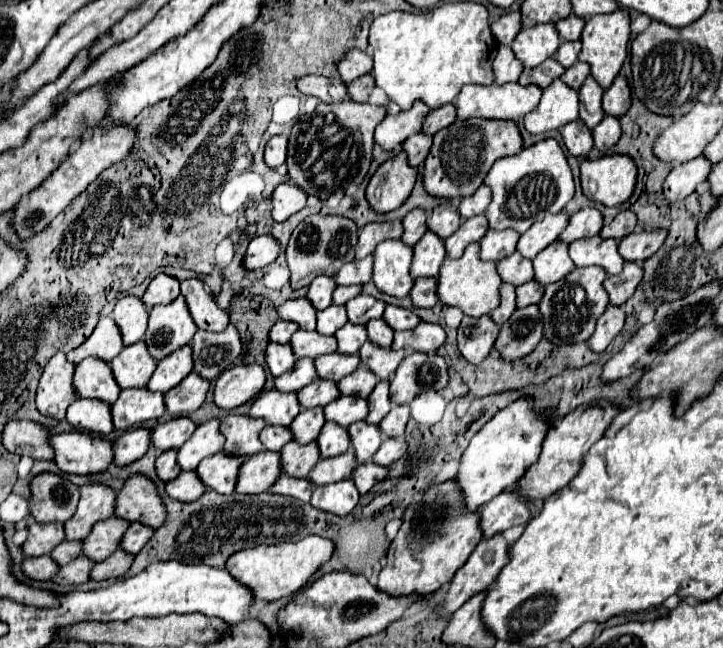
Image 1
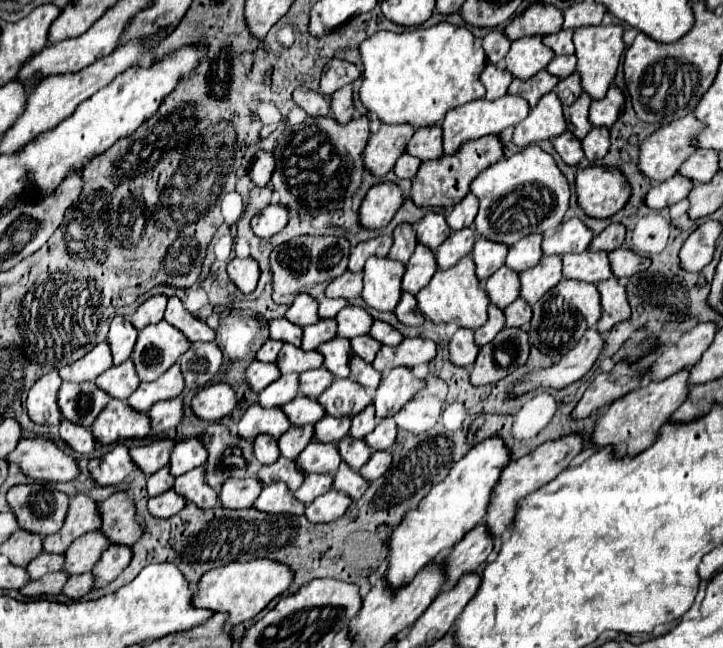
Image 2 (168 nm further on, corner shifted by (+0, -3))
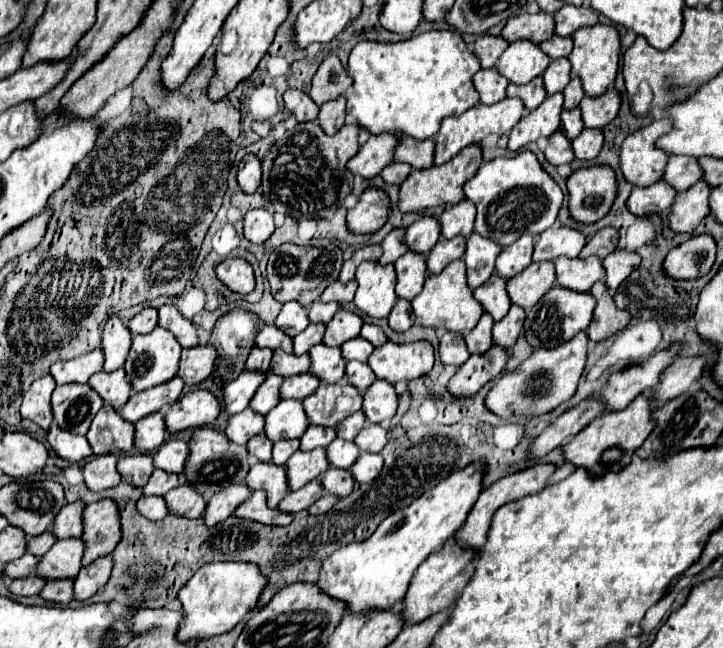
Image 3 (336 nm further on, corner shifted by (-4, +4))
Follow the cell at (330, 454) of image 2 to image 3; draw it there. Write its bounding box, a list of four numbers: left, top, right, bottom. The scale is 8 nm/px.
[286,449,328,491]

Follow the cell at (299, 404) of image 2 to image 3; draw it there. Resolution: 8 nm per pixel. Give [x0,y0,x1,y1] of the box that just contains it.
[264,399,306,443]

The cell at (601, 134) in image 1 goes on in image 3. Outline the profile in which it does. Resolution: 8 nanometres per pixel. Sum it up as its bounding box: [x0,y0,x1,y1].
[572,129,604,161]

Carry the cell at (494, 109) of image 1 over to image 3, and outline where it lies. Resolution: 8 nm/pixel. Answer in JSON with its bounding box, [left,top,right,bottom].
[434,99,524,165]

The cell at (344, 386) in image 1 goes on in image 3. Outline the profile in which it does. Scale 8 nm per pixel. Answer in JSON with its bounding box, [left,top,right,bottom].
[302,383,360,427]

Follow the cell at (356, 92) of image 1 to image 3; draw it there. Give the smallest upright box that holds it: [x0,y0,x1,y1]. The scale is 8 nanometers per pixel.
[318,99,346,135]

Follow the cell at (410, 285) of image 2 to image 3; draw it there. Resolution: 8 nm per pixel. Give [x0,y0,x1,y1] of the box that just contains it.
[394,251,426,301]

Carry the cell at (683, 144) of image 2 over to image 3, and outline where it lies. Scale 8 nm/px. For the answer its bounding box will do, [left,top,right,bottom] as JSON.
[620,119,670,187]

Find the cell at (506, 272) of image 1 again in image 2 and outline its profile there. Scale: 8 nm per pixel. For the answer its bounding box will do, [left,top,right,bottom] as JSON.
[484,266,520,310]

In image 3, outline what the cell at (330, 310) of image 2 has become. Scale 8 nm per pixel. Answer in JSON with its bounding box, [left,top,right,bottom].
[308,301,338,323]

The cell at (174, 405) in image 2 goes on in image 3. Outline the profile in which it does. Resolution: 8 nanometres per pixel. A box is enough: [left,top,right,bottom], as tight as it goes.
[134,413,166,453]

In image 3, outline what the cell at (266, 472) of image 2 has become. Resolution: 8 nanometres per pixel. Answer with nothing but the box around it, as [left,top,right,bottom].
[244,463,290,509]

